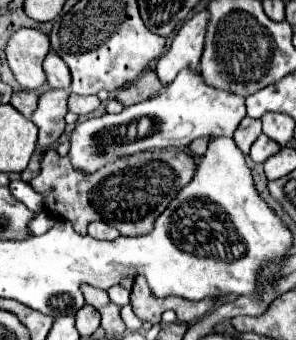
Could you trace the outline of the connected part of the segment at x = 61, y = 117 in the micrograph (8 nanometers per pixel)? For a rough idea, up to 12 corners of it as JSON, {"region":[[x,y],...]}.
{"region":[[47,90],[31,116],[39,148],[65,130],[69,90]]}

